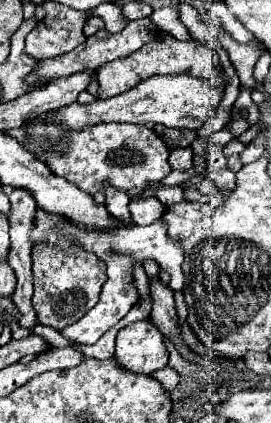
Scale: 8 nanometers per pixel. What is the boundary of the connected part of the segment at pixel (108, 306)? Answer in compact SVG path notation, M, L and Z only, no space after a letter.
M38 210L34 228L30 230L30 238L34 242L38 242L50 230L64 230L70 236L76 236L76 242L82 248L86 248L88 252L94 252L100 260L106 262L107 266L108 279L102 287L98 304L82 320L78 320L76 324L66 326L62 330L62 336L66 336L68 340L74 340L78 344L96 344L106 330L110 330L120 318L124 318L128 314L128 310L136 304L136 294L138 294L138 290L134 286L134 276L132 276L132 272L134 272L132 264L134 262L142 264L148 258L156 260L160 264L160 268L168 270L172 282L172 292L180 292L184 288L184 274L180 270L180 264L184 260L182 246L178 246L178 242L168 236L168 226L162 222L162 218L158 218L150 226L134 226L134 228L122 226L122 228L110 230L110 232L96 232L96 230L82 230L80 226L74 226L72 222L66 222L66 218L58 218L54 214L46 214L44 210Z

